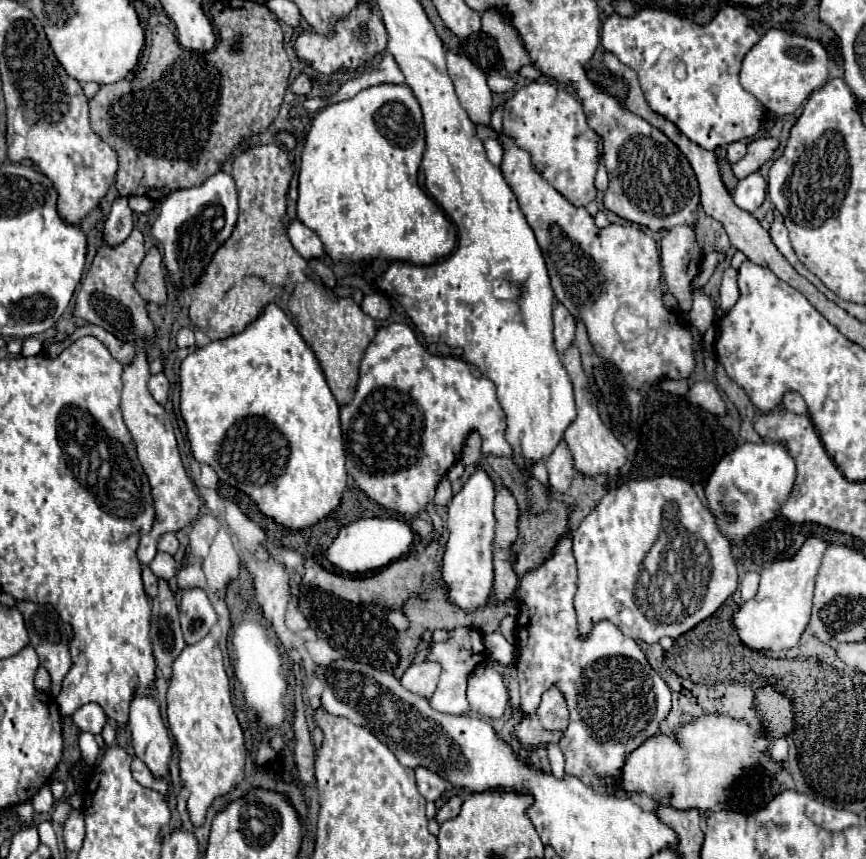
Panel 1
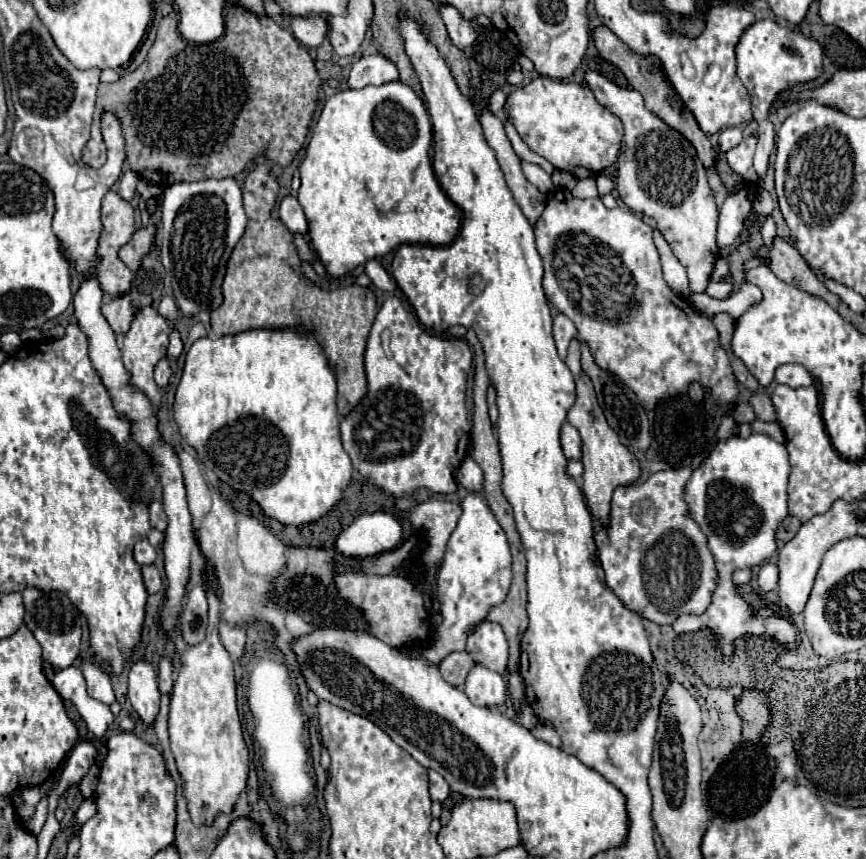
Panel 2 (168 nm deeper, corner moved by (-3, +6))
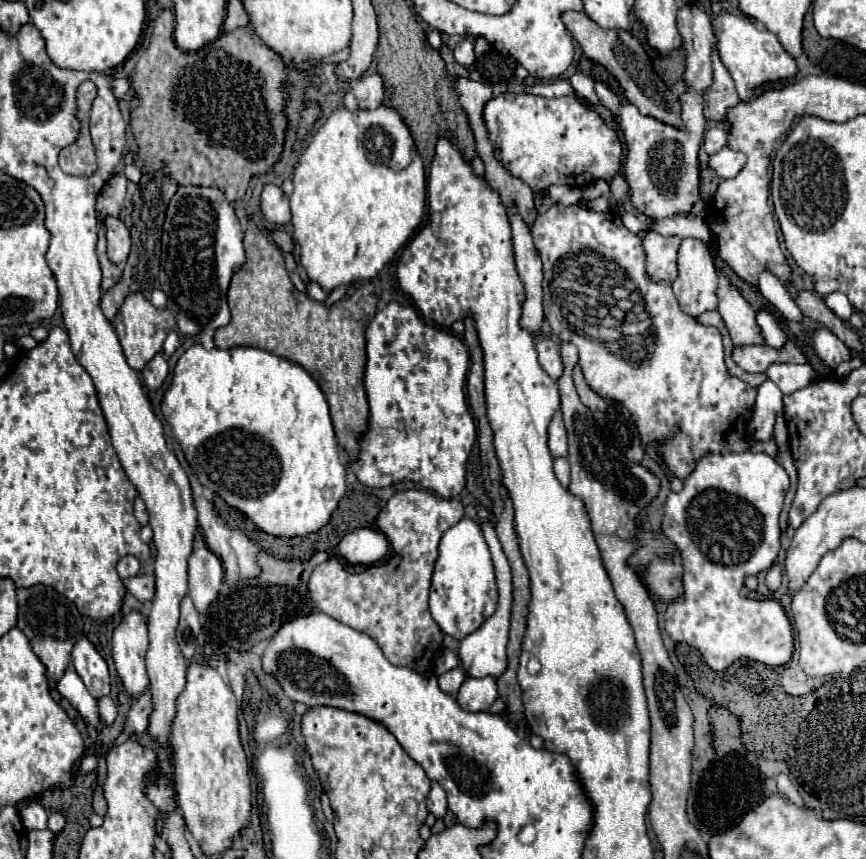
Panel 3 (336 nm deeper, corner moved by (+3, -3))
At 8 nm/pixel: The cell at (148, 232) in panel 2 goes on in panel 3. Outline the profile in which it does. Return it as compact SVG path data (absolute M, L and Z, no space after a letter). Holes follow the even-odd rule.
M107 216L103 224L105 224L105 236L107 236L107 256L113 264L123 266L131 248L129 230L117 216Z

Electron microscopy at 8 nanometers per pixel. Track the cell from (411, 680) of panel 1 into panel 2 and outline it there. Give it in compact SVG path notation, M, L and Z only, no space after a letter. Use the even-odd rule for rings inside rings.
M471 491L461 501L461 509L463 513L447 543L443 565L437 577L437 597L441 603L443 623L435 631L431 647L423 651L423 657L429 665L439 665L453 651L465 651L465 631L481 623L491 607L503 603L511 585L509 543L493 511L489 509L489 503L483 495Z

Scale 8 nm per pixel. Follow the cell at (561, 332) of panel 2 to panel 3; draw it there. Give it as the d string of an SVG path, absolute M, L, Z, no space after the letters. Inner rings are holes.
M541 338L537 342L537 354L539 354L539 364L541 368L553 378L559 380L563 374L563 364L561 364L561 354L559 354L559 346L549 340L549 338Z

